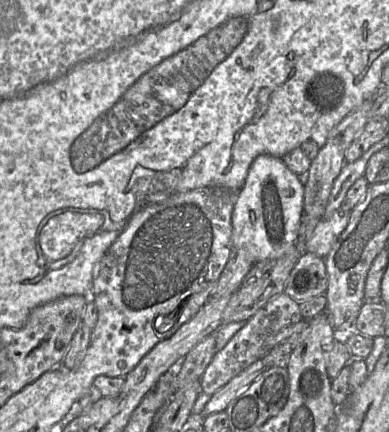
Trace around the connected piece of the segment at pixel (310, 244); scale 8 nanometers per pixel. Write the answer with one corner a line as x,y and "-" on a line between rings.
342,204
329,218
322,218
307,241
305,251
325,259
346,228
350,214
351,210

